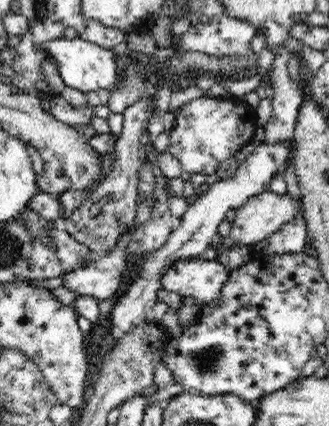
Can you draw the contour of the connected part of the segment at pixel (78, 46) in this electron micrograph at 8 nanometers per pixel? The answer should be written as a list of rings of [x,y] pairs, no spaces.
[[[57,38],[46,43],[34,43],[34,50],[42,49],[43,56],[55,60],[59,74],[66,86],[76,88],[84,93],[102,89],[114,89],[118,83],[118,67],[112,50],[103,48],[82,38]]]

